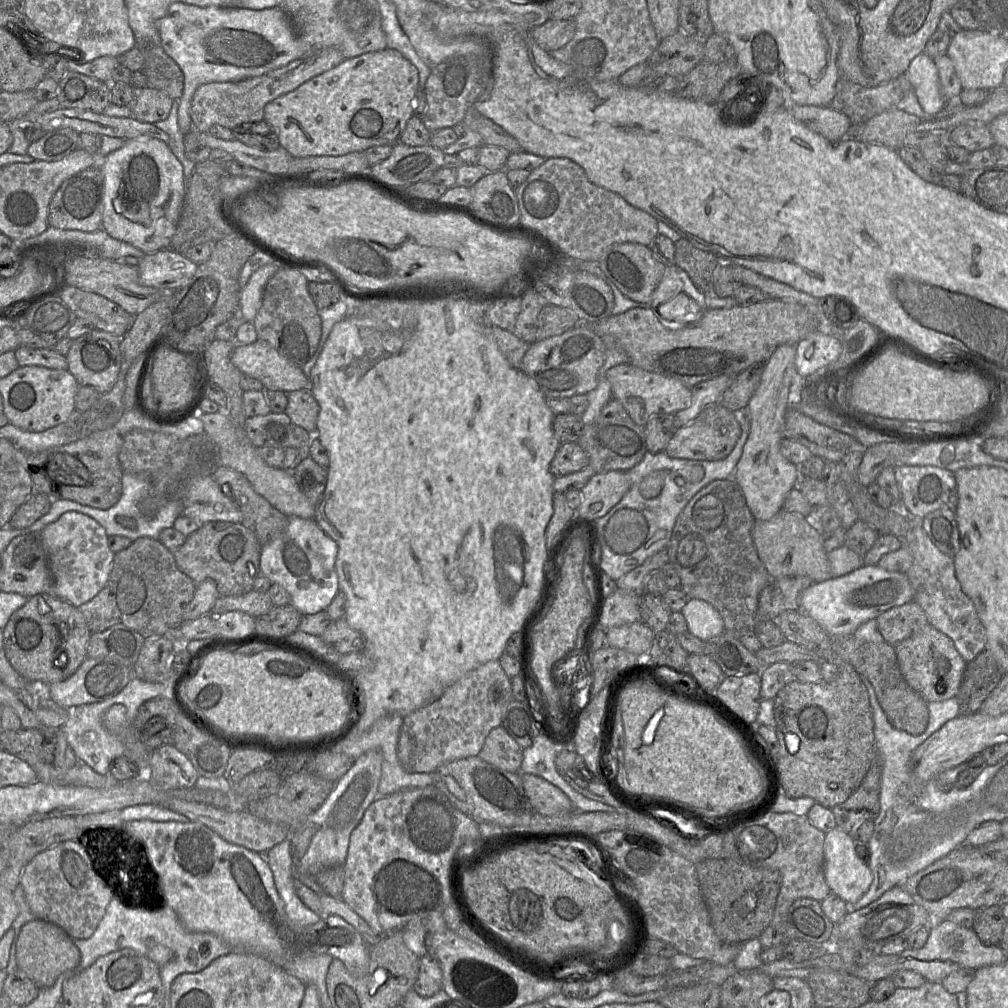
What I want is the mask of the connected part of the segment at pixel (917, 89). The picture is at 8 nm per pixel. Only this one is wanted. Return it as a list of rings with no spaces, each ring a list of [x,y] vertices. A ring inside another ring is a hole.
[[[924,52],[911,61],[904,74],[926,114],[934,116],[947,105],[948,101],[939,82],[937,66]]]

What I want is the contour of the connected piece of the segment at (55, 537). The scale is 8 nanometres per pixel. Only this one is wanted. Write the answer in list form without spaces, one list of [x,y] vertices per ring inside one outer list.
[[[67,511],[56,521],[46,525],[40,533],[47,554],[49,568],[54,578],[53,595],[77,608],[90,601],[108,581],[115,554],[109,548],[108,535],[104,527],[88,515],[77,511]]]

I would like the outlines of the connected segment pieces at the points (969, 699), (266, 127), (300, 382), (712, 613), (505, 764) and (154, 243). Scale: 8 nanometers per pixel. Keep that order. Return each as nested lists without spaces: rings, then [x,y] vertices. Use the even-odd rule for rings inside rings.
[[[987,649],[968,662],[957,694],[960,715],[976,713],[998,686],[1004,674],[996,659]]]
[[[264,120],[245,123],[231,130],[234,139],[262,151],[272,151],[280,147],[273,128]]]
[[[267,341],[235,345],[231,361],[243,374],[258,379],[267,390],[291,392],[311,388],[303,369],[282,356]]]
[[[689,599],[680,612],[686,620],[687,631],[703,641],[712,640],[725,630],[720,613],[704,600]]]
[[[500,725],[488,733],[477,756],[502,770],[518,772],[523,760],[523,750]]]
[[[150,137],[129,139],[98,164],[104,178],[102,228],[145,254],[168,249],[185,200],[183,166],[169,146]]]

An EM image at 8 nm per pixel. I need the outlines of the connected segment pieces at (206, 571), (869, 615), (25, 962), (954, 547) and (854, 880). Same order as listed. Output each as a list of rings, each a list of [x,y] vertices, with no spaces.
[[[211,521],[187,536],[186,541],[172,551],[177,567],[195,584],[207,578],[216,582],[220,597],[238,596],[253,589],[260,573],[261,545],[255,534],[241,523]]]
[[[864,565],[844,576],[812,583],[803,590],[798,610],[816,621],[832,637],[847,637],[852,636],[862,623],[913,599],[914,591],[905,573]]]
[[[34,919],[21,928],[16,944],[17,970],[31,979],[38,988],[53,986],[62,973],[76,968],[80,959],[81,954],[74,940],[61,927]]]
[[[942,507],[922,519],[922,527],[934,545],[944,554],[953,557],[960,548],[960,536],[955,513]]]
[[[836,827],[825,835],[824,876],[831,893],[854,905],[868,890],[873,874],[856,853],[850,835]]]

